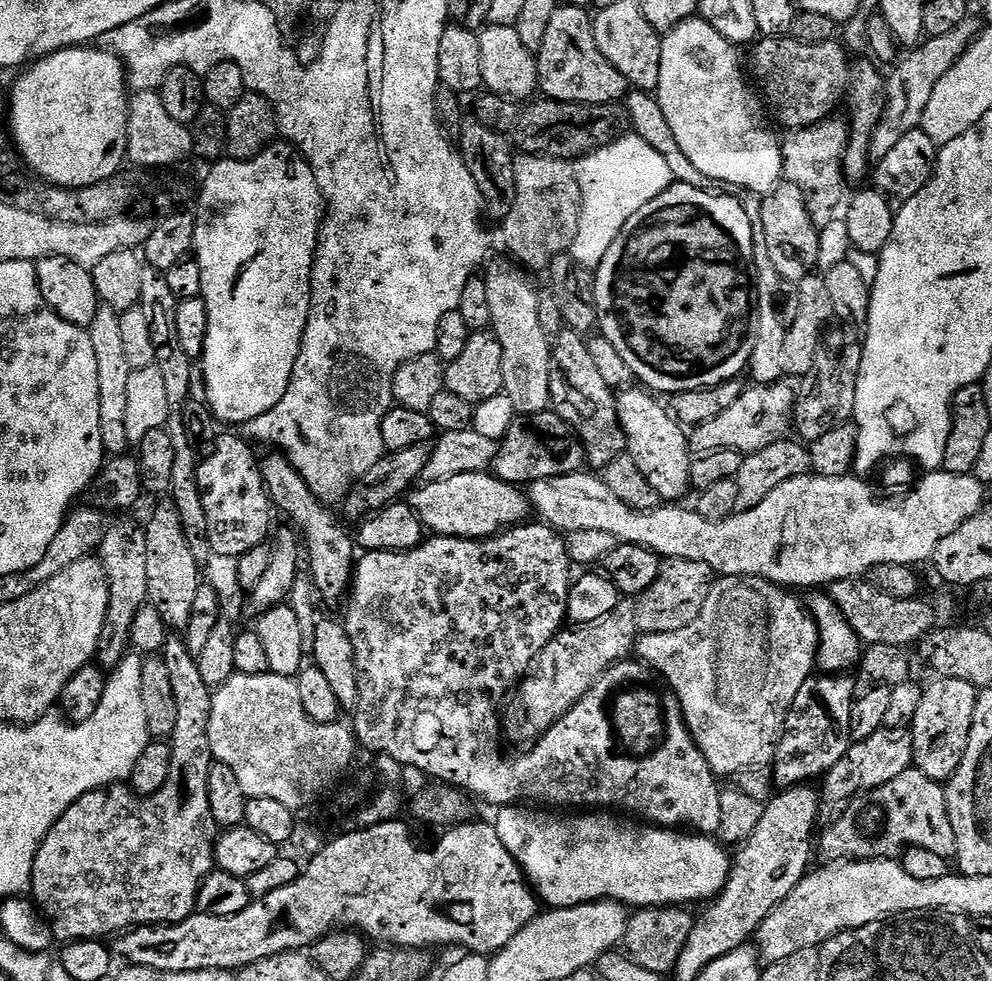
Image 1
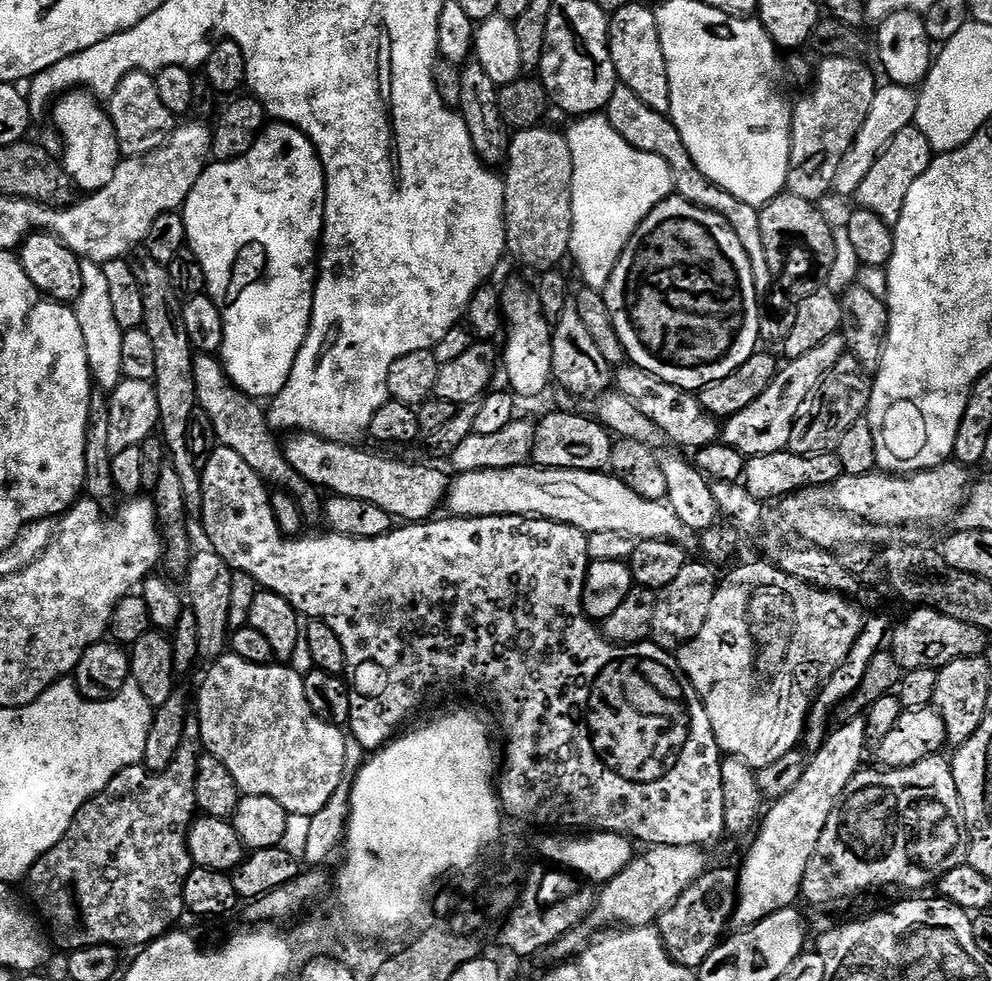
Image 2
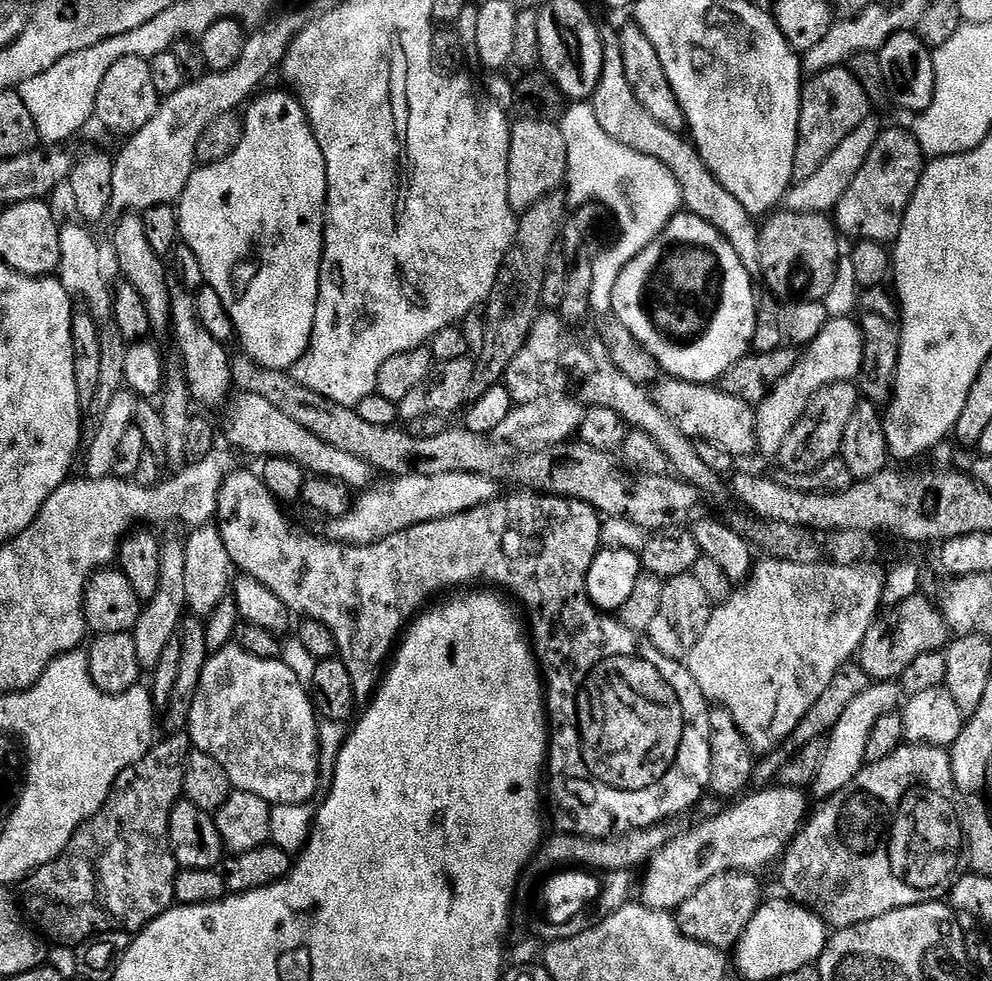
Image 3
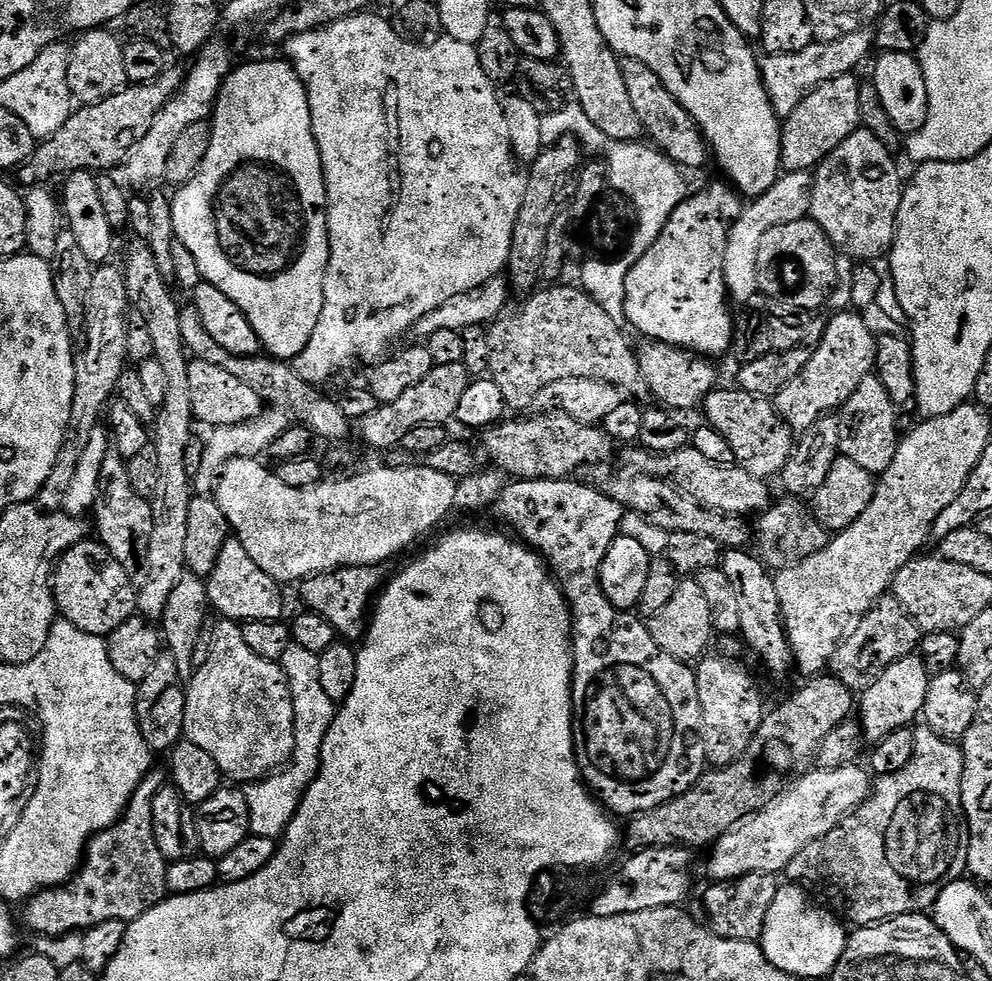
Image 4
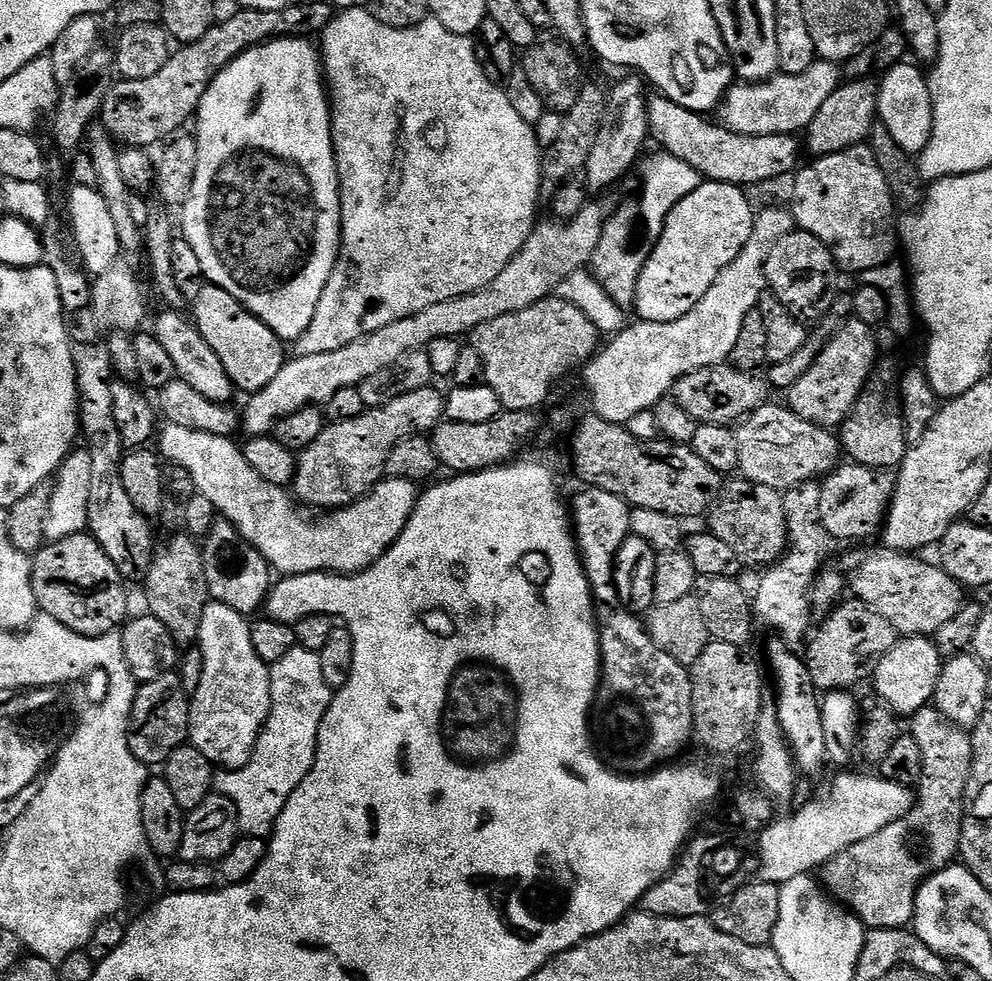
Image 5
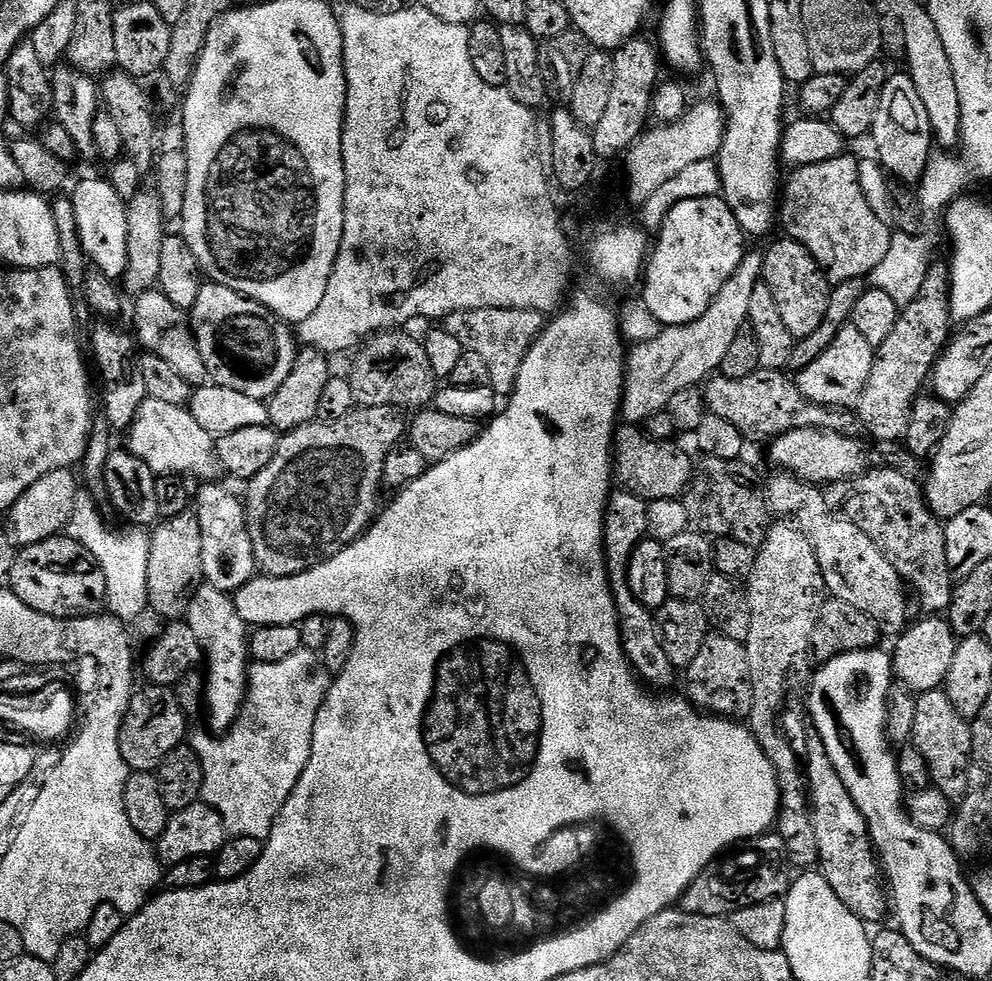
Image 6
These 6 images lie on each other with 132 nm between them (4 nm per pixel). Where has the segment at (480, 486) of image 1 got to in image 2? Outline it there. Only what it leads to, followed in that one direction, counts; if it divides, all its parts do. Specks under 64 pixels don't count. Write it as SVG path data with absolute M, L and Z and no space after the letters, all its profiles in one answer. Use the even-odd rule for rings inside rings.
M299 430L293 431L291 433L292 436L288 441L284 440L282 447L284 456L287 462L306 480L306 482L310 483L316 489L323 490L325 493L341 496L342 498L362 498L362 502L374 502L374 506L378 506L378 510L386 510L386 514L395 518L400 522L423 522L426 520L433 519L437 515L436 507L443 505L445 503L446 497L448 495L448 485L450 483L450 476L447 471L439 472L436 468L431 468L428 464L407 464L404 460L391 460L388 456L375 456L372 452L363 452L360 449L360 446L353 446L351 444L339 444L338 442L334 442L333 440L327 440L326 438L322 438L321 436L316 435L315 432L301 432Z

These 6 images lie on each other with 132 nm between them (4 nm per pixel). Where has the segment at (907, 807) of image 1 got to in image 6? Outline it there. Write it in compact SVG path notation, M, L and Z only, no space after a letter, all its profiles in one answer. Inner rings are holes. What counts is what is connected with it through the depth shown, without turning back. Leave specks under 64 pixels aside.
M943 690L919 693L916 705L918 706L918 715L914 717L914 734L910 744L921 752L928 763L931 783L938 790L942 790L942 794L946 794L948 800L959 802L968 792L968 767L972 765L971 723L966 718L962 718L962 714L958 714L958 710L954 708L954 702L950 702L950 698Z

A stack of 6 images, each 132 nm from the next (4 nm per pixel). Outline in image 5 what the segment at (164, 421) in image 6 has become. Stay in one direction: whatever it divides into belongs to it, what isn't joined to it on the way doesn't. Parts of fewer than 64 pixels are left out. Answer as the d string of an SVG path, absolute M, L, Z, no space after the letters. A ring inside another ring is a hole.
M165 423L158 432L159 455L169 465L190 470L190 478L194 478L197 493L210 498L217 513L229 524L233 524L242 534L242 538L246 538L246 542L250 542L250 546L254 546L254 550L262 554L273 573L281 577L301 576L311 572L351 574L364 571L374 562L378 562L378 558L382 558L387 548L392 547L402 530L406 530L406 522L410 522L416 509L417 485L411 480L385 478L355 504L328 510L320 515L313 514L307 507L298 506L297 501L285 489L266 482L266 478L262 478L262 474L258 474L258 470L254 470L254 466L246 462L241 445L235 444L236 442L226 436L206 434L202 430L186 430L186 426L170 423Z

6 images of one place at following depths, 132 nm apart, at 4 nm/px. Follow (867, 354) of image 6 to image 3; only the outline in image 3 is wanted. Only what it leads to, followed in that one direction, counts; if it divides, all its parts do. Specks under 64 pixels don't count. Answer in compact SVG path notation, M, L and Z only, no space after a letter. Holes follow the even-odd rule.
M833 315L822 326L822 334L814 338L814 342L803 349L802 355L797 359L794 370L770 390L770 394L755 409L756 413L756 446L759 455L779 457L782 442L790 438L790 430L805 419L808 403L818 394L818 390L827 384L846 384L855 381L862 370L864 357L864 343L862 330L855 319L848 316Z

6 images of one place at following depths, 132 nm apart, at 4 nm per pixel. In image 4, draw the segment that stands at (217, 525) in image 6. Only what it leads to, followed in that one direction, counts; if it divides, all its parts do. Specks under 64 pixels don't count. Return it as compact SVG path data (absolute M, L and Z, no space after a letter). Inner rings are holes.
M229 538L222 546L218 554L218 562L214 565L212 573L206 577L208 585L208 602L213 609L221 613L223 619L243 622L253 620L254 622L270 622L281 619L284 612L284 596L281 585L266 570L260 569L254 563L254 558L246 554L246 546L235 538Z

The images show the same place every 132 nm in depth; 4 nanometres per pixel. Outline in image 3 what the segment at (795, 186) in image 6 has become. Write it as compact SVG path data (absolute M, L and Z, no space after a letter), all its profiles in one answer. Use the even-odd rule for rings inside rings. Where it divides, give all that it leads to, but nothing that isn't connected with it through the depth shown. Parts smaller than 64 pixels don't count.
M885 127L876 141L870 146L870 152L866 154L866 160L862 167L852 176L852 181L846 186L842 198L836 203L834 209L834 223L845 237L852 236L853 241L873 240L885 246L891 245L898 238L902 230L904 215L908 209L908 203L912 200L914 190L920 181L920 175L924 173L926 157L916 145L911 131L903 132L900 128Z

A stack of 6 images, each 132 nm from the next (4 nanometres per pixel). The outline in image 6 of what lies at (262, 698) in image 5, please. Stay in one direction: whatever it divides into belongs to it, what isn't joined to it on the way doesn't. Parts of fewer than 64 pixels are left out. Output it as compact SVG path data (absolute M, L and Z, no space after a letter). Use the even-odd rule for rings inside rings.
M207 583L201 586L194 594L194 598L190 602L190 610L188 611L186 622L192 627L194 638L198 638L198 642L202 646L206 668L208 664L203 697L203 703L206 705L206 714L208 710L209 725L207 724L207 727L216 734L227 733L236 717L239 716L240 710L244 706L244 698L248 694L248 673L250 671L250 653L248 651L249 625L245 624L243 618L238 614L235 599L229 593L218 590Z

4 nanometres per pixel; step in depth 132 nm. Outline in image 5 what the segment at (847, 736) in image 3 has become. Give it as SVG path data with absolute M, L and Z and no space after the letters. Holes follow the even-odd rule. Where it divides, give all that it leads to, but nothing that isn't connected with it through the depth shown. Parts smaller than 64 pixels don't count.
M906 636L897 639L896 645L878 662L874 673L875 695L885 700L901 718L911 718L918 710L933 703L938 678L944 669L944 660L938 654L935 639L927 636Z

